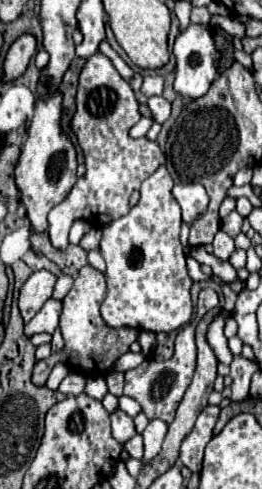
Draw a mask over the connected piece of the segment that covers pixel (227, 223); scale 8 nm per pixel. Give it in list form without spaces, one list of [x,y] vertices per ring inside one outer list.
[[[237,211],[229,213],[229,215],[221,221],[221,229],[223,229],[229,237],[233,237],[233,239],[241,233],[241,225],[243,225],[243,217],[241,217]]]

